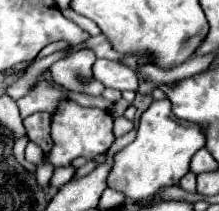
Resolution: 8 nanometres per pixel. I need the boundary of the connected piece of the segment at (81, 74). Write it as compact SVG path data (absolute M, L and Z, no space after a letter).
M90 49L76 51L64 61L58 61L50 67L52 79L66 87L68 91L88 93L88 95L102 95L104 85L100 81L94 81L92 77L92 65L96 61L96 55Z

